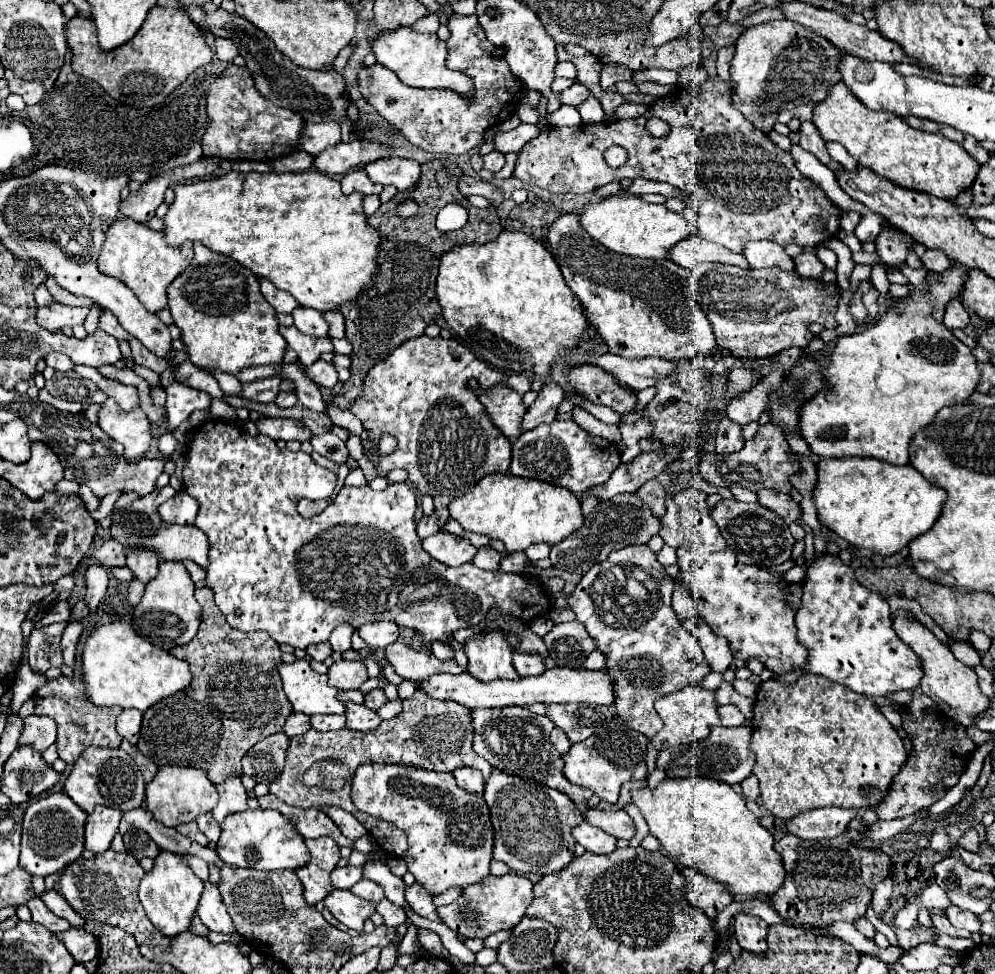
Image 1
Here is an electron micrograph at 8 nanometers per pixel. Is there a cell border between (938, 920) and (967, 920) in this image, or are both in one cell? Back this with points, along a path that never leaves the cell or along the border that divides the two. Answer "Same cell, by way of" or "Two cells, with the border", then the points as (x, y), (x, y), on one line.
Two cells, with the border (946, 915), (950, 919), (950, 922), (955, 927), (957, 927), (957, 929), (964, 929), (972, 934)

